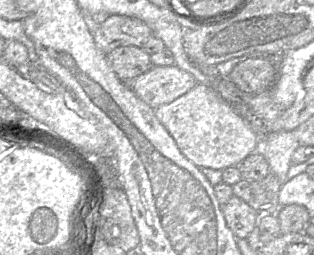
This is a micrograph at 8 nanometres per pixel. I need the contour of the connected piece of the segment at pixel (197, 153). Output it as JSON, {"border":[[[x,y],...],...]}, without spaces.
{"border":[[[198,83],[173,102],[154,109],[157,119],[173,137],[181,153],[199,168],[224,170],[238,166],[254,153],[258,136],[209,84]]]}

